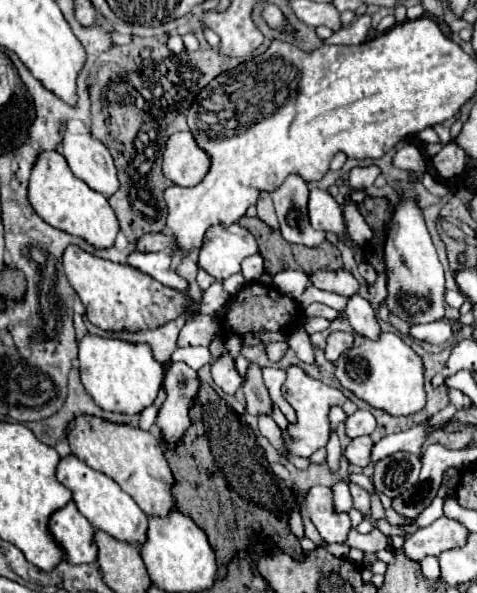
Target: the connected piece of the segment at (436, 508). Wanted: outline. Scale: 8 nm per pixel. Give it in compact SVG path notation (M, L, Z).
M435 498L435 500L431 502L431 506L427 506L417 518L411 520L411 524L401 524L399 528L401 528L401 530L407 530L407 532L409 532L409 530L423 528L423 526L433 524L441 514L443 514L443 500L441 500L441 498Z

